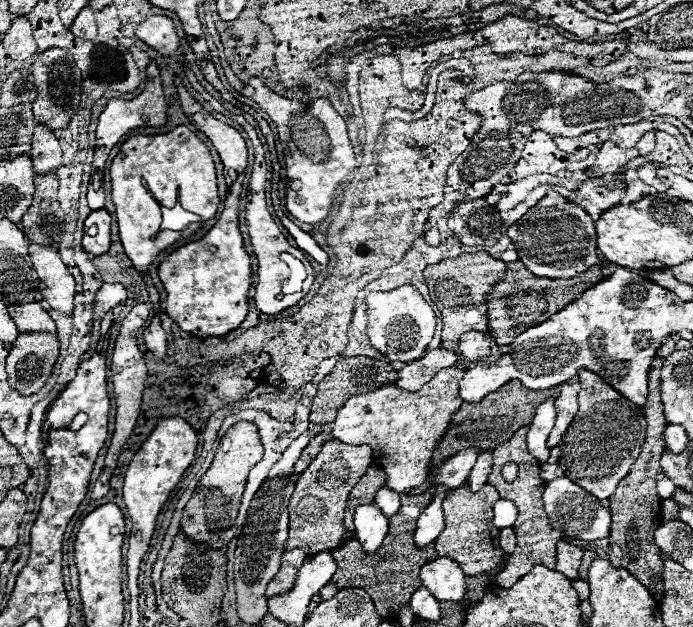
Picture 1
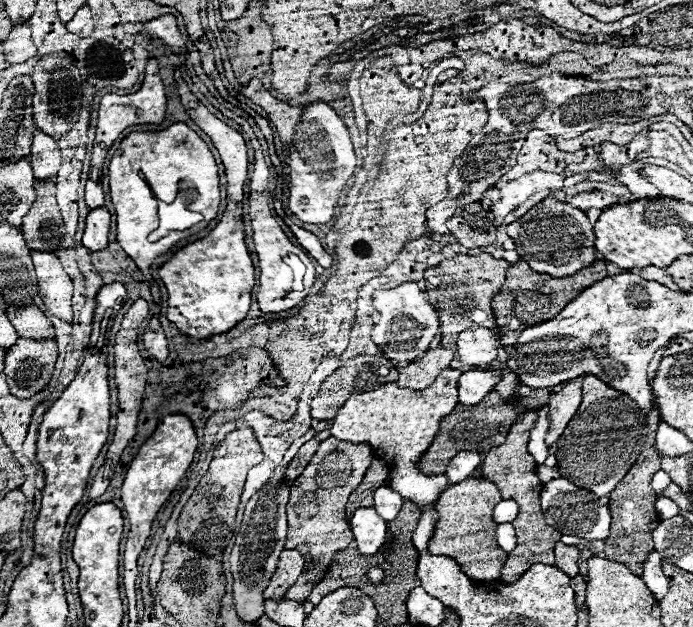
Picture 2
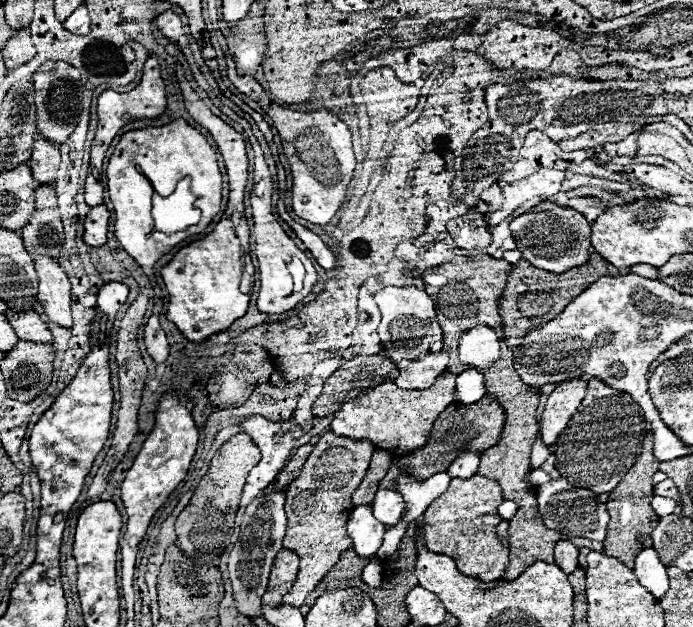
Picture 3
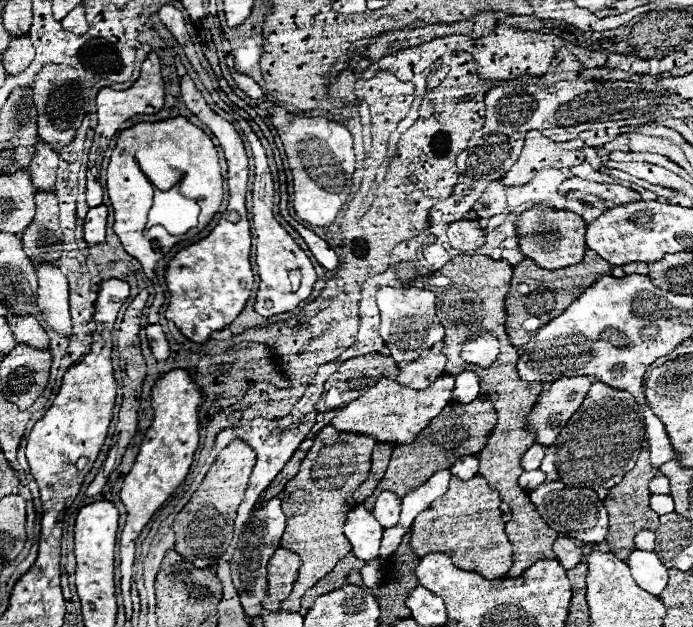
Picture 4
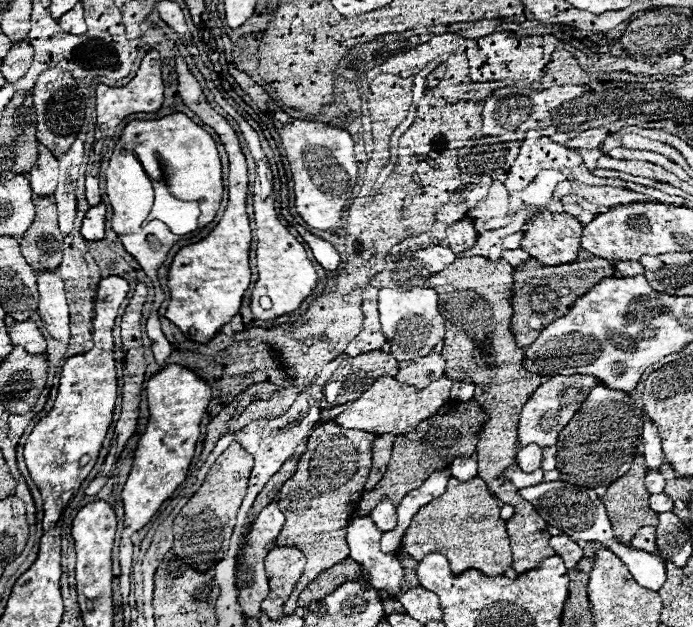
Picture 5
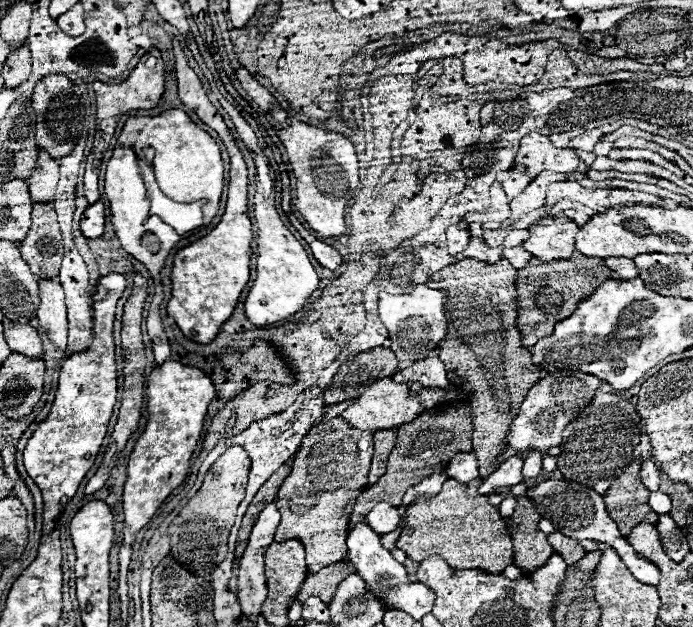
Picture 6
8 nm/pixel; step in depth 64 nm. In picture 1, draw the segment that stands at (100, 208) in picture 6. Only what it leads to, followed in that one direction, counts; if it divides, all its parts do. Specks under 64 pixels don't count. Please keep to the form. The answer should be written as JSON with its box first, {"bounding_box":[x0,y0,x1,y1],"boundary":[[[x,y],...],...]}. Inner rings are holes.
{"bounding_box":[82,210,110,256],"boundary":[[[94,210],[86,218],[82,248],[86,252],[92,252],[94,256],[100,256],[108,252],[110,248],[110,214],[106,210]]]}

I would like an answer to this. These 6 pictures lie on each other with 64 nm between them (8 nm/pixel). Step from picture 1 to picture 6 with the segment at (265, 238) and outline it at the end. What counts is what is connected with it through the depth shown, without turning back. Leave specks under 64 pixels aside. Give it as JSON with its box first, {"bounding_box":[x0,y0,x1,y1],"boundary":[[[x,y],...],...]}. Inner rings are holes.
{"bounding_box":[244,188,320,326],"boundary":[[[256,188],[254,218],[258,226],[258,276],[246,296],[244,314],[252,324],[266,326],[300,312],[310,294],[318,288],[320,278],[314,272],[304,246],[282,222],[276,210],[274,188]]]}

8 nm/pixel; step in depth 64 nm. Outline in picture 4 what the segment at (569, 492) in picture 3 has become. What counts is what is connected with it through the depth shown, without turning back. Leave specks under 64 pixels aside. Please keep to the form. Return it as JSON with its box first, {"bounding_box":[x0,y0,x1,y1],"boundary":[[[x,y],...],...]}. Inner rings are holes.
{"bounding_box":[528,482,608,542],"boundary":[[[548,482],[548,484],[540,484],[538,488],[530,490],[528,498],[538,508],[538,512],[546,520],[546,524],[550,528],[554,528],[556,532],[560,532],[568,538],[582,540],[582,542],[604,542],[606,540],[608,514],[606,514],[602,500],[596,496],[594,490],[566,486],[564,482]]]}

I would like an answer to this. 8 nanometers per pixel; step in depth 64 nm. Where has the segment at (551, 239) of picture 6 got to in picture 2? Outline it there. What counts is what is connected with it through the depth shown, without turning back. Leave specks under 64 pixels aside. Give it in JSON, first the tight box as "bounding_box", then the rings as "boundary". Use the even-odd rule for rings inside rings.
{"bounding_box":[508,196,596,276],"boundary":[[[554,196],[544,198],[522,218],[508,224],[508,234],[516,242],[516,250],[534,272],[550,276],[572,276],[596,260],[594,230],[586,214]]]}

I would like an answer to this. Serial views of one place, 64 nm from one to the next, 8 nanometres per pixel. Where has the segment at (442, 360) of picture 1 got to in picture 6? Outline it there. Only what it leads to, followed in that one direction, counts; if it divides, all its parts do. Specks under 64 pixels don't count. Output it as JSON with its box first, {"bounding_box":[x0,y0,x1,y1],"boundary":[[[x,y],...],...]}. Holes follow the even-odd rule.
{"bounding_box":[392,356,450,388],"boundary":[[[438,356],[416,360],[412,366],[398,370],[392,378],[396,382],[406,382],[406,384],[420,382],[426,388],[434,388],[434,386],[438,386],[438,388],[450,388],[444,364],[442,364],[442,360]]]}

